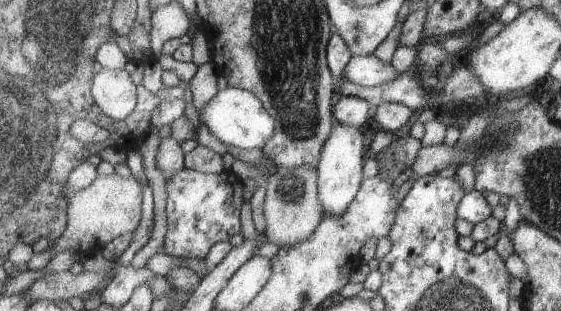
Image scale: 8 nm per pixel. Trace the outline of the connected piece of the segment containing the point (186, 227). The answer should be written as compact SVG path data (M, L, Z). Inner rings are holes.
M184 168L167 180L168 232L164 243L165 253L178 258L204 259L219 242L232 240L242 230L242 206L245 196L243 179L232 169L221 173L202 173Z

